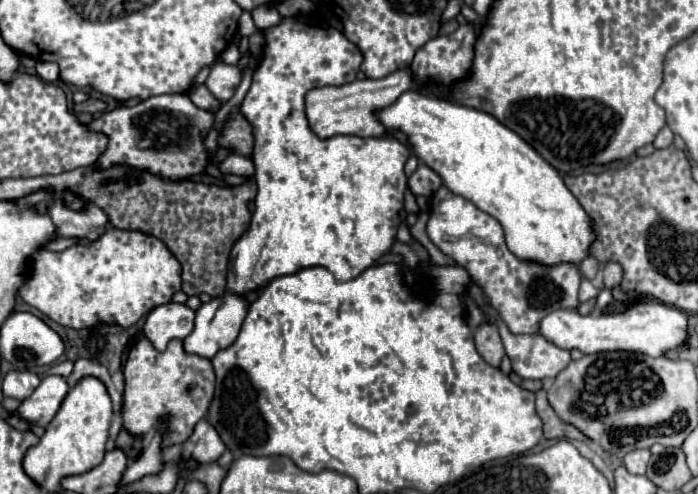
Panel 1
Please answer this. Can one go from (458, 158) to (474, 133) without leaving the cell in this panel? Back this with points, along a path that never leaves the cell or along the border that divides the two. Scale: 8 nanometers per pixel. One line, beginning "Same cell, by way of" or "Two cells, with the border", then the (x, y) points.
Same cell, by way of (464, 146)

